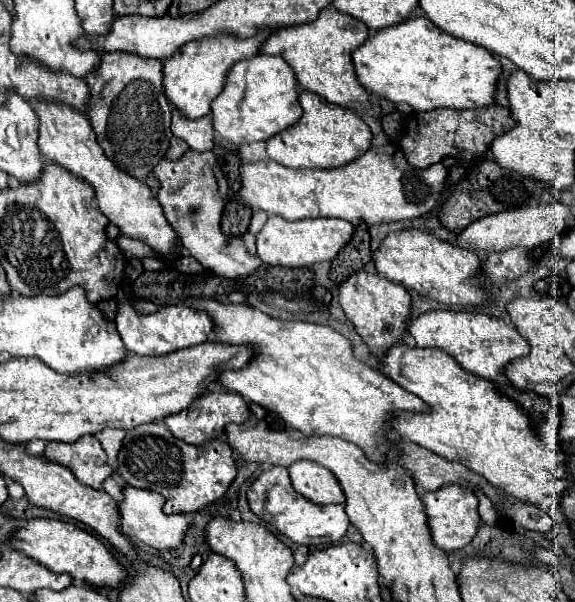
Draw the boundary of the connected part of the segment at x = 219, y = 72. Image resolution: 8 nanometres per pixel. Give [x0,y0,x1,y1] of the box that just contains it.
[162,31,272,119]

